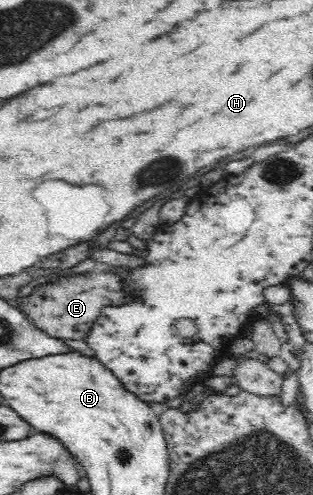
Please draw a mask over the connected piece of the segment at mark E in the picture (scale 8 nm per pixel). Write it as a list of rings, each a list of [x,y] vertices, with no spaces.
[[[75,275],[63,277],[55,283],[37,287],[33,295],[19,299],[18,308],[29,318],[29,321],[43,333],[55,339],[65,341],[85,341],[91,325],[103,315],[103,307],[121,307],[129,305],[129,291],[123,285],[121,275]]]

